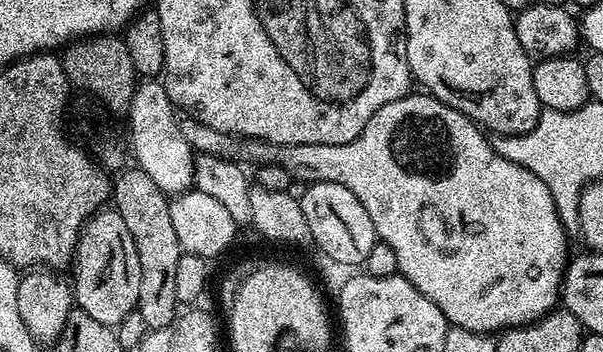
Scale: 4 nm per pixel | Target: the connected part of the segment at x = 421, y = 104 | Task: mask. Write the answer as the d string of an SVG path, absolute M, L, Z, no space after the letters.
M410 93L404 95L399 101L391 101L363 125L363 133L355 137L355 141L347 141L343 145L315 145L314 143L267 143L265 140L250 139L242 141L238 136L230 135L229 132L212 129L203 122L185 117L179 122L181 135L196 154L224 157L228 159L249 159L256 166L282 167L290 177L290 180L301 182L301 185L310 183L338 183L343 189L351 189L355 197L359 197L359 205L367 209L367 217L371 217L371 225L375 225L375 233L378 240L386 243L395 253L397 270L423 297L435 301L443 313L443 317L452 326L471 329L472 331L483 331L486 333L500 333L509 330L511 327L528 327L529 324L537 322L543 316L558 306L561 294L561 283L565 280L565 269L571 258L567 232L559 213L555 209L555 201L551 197L551 189L543 185L535 173L531 173L523 165L515 161L507 161L498 153L492 145L490 136L482 128L478 127L472 119L468 119L463 113L443 105L443 101L434 99L428 93Z

